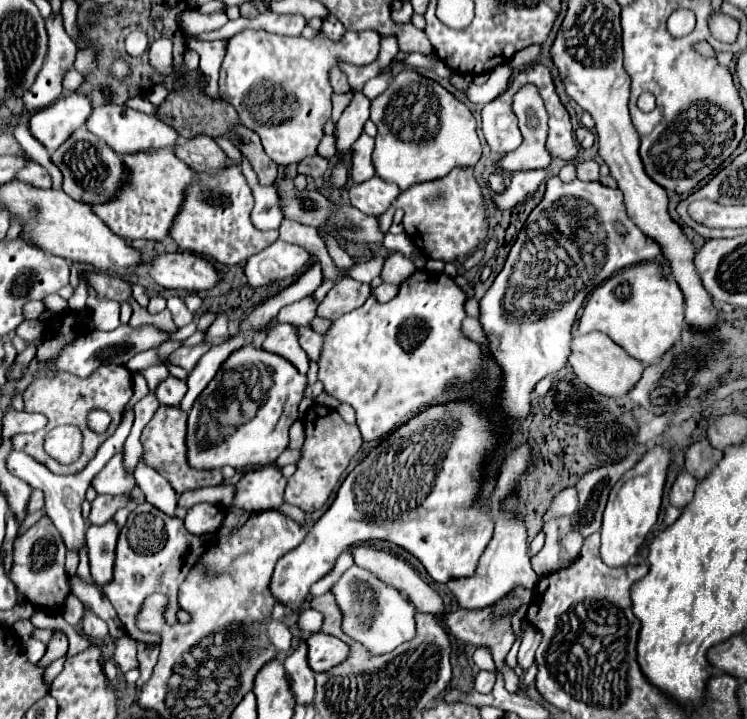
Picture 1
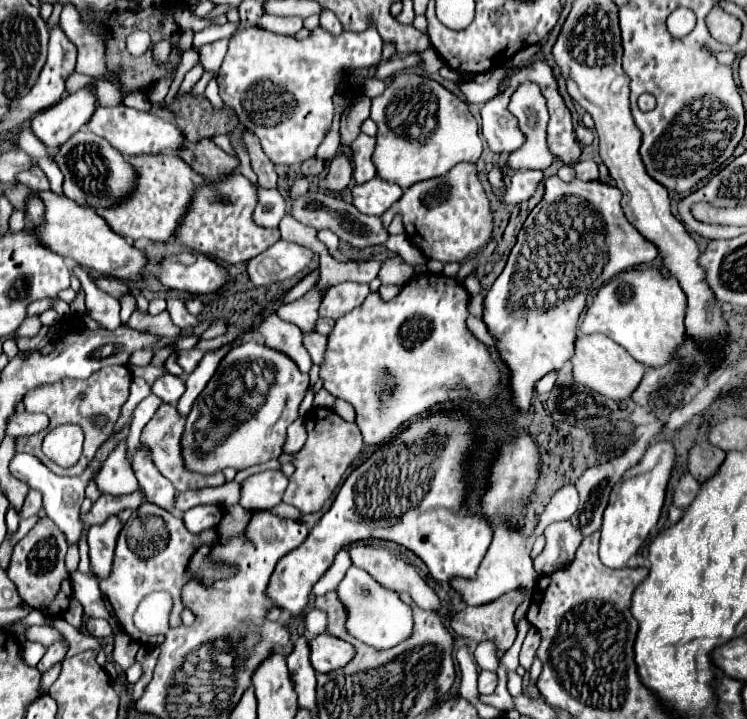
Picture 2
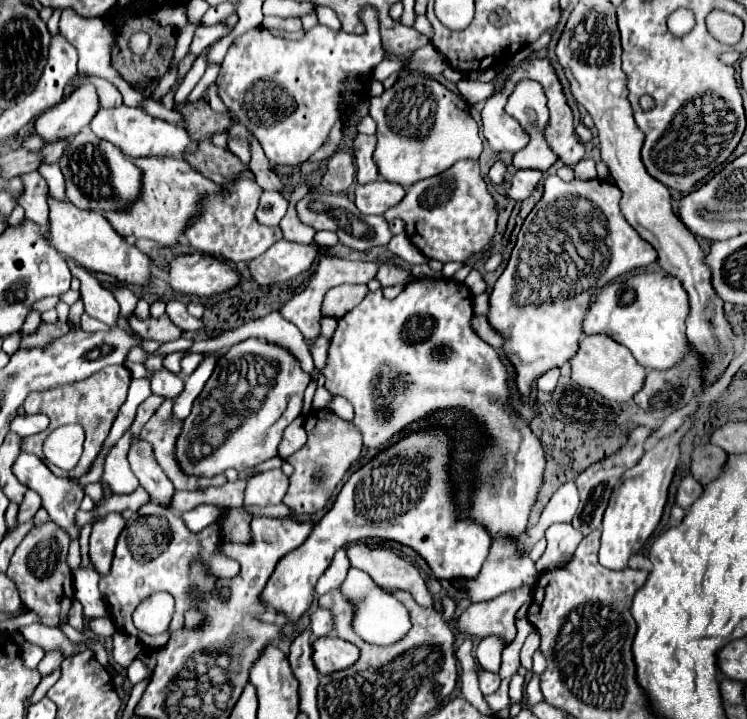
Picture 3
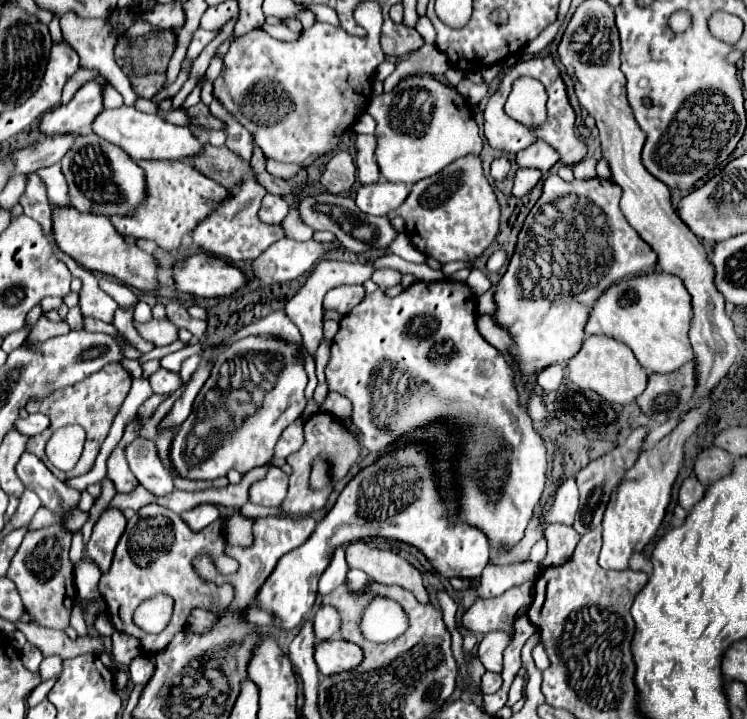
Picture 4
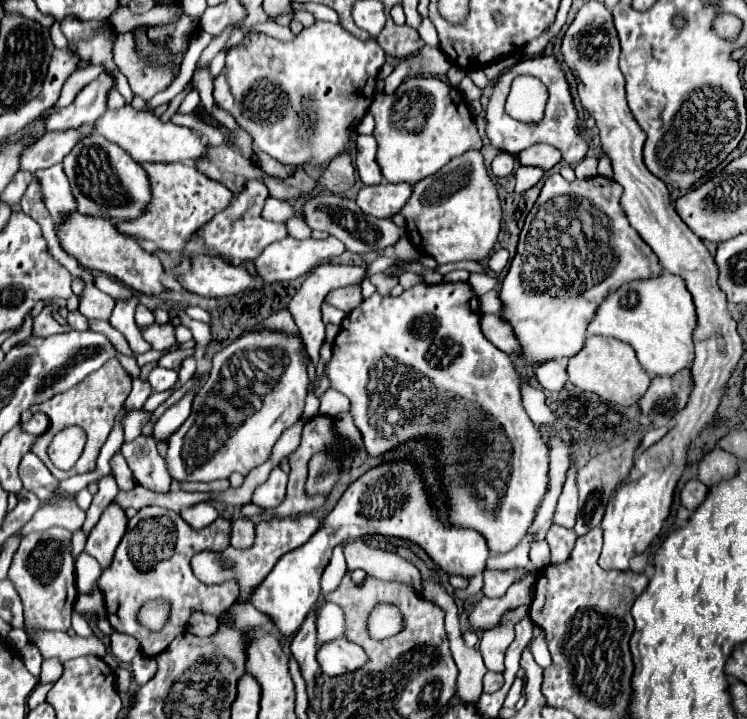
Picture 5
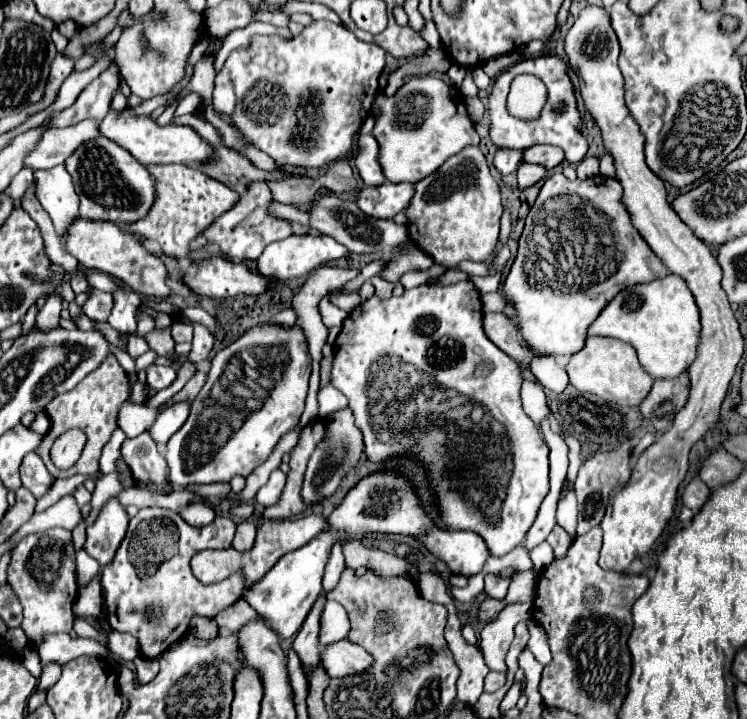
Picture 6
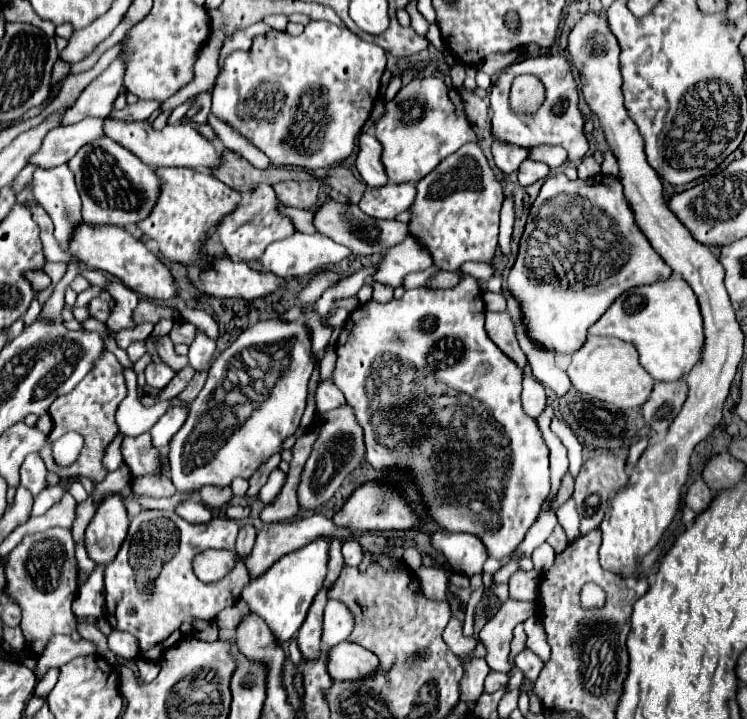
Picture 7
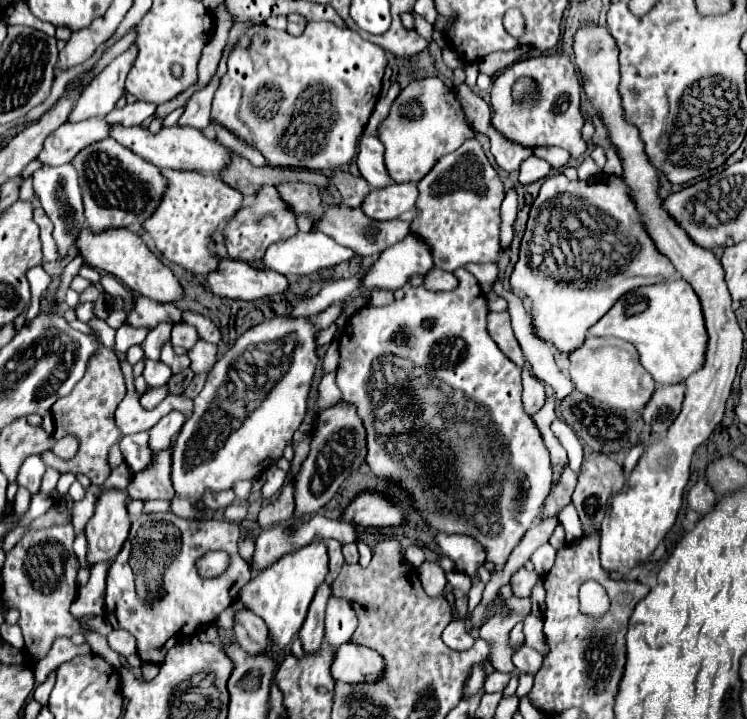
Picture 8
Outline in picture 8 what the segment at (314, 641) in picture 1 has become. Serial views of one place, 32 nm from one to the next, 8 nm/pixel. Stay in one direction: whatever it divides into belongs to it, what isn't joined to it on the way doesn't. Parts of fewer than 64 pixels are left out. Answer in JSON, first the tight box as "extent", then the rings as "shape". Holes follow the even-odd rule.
{"extent":[332,642,384,684],"shape":[[[348,642],[336,648],[332,676],[346,684],[376,684],[384,676],[384,658],[372,648]]]}

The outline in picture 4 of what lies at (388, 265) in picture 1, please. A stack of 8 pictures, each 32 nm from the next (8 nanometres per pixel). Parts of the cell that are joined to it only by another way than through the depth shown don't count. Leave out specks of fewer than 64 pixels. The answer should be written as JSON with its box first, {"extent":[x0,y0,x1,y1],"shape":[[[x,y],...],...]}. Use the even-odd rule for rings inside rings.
{"extent":[370,270,402,292],"shape":[[[380,270],[380,274],[372,274],[370,280],[376,282],[378,288],[380,288],[382,292],[386,292],[388,288],[400,284],[400,278],[402,278],[402,274],[398,274],[398,272],[392,272],[392,270]]]}

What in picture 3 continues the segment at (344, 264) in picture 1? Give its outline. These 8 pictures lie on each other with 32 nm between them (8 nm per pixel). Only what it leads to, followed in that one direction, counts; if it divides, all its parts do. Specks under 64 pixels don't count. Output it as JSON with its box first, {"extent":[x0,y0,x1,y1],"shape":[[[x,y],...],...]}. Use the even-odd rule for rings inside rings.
{"extent":[315,231,339,249],"shape":[[[318,231],[315,234],[315,241],[319,242],[321,245],[326,246],[331,249],[337,245],[339,242],[338,237],[334,232],[330,231]]]}

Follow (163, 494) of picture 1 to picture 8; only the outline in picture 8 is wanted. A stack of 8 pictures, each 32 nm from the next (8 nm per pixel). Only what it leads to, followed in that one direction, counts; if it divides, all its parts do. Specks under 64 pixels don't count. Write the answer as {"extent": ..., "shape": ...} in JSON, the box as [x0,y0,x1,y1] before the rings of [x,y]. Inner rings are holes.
{"extent":[120,432,152,472],"shape":[[[136,432],[130,436],[122,436],[120,450],[124,454],[126,464],[132,468],[132,472],[140,472],[140,468],[148,466],[148,460],[152,458],[152,450],[148,448],[148,432]]]}

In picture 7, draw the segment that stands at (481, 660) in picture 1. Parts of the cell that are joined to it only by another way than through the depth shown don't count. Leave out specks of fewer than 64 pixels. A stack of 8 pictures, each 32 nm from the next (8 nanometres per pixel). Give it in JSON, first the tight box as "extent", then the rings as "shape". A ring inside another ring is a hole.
{"extent":[478,600,534,672],"shape":[[[506,600],[500,604],[498,612],[484,624],[484,628],[478,632],[478,638],[486,644],[486,662],[492,670],[498,672],[510,672],[510,640],[512,640],[512,630],[518,620],[522,622],[534,614],[534,604],[526,600]]]}

